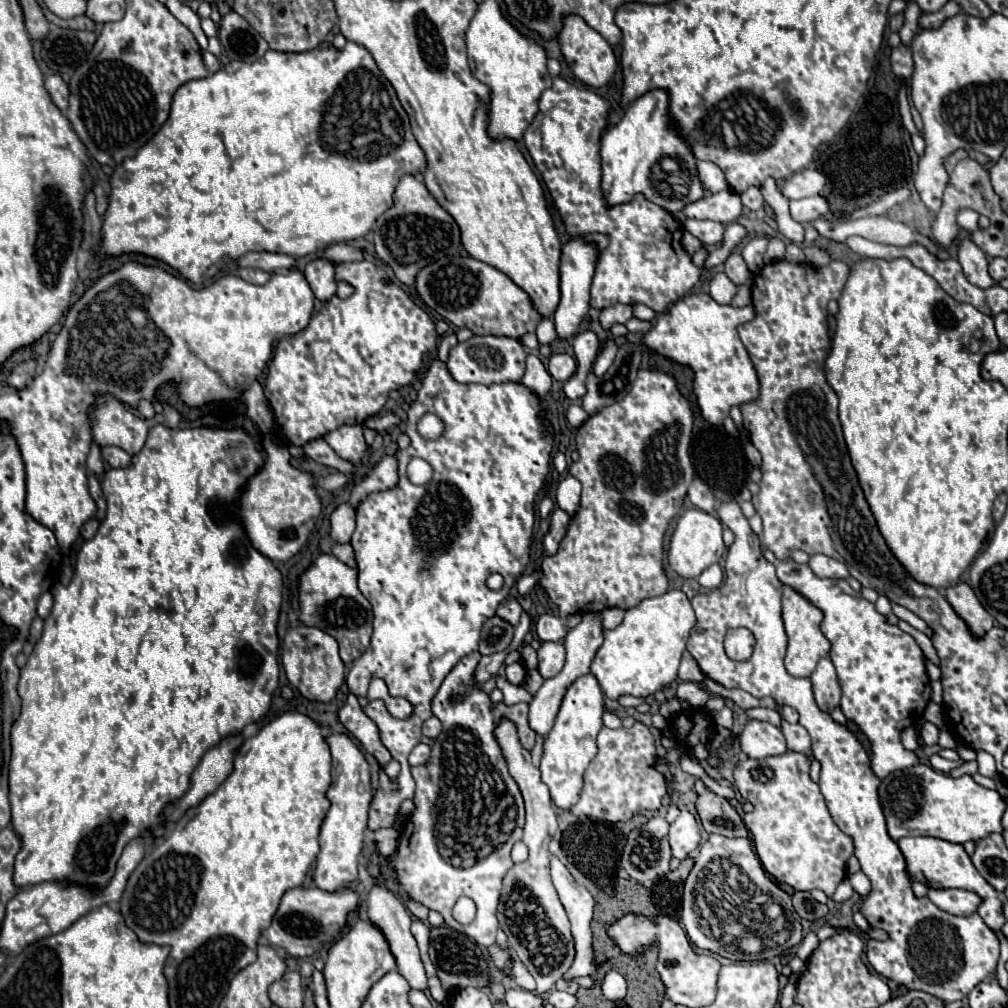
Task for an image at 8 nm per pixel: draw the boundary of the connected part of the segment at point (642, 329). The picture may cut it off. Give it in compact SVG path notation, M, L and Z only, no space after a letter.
M631 318L627 324L625 324L627 328L629 328L629 332L637 332L637 334L645 334L645 332L649 332L649 328L651 328L651 322L649 320L639 320L639 318Z

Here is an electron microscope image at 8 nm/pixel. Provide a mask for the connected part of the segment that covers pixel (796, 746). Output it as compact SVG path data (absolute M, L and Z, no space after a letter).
M781 718L781 732L783 732L785 740L787 740L787 748L789 748L789 750L803 752L803 754L807 754L809 758L813 758L813 754L811 754L811 738L809 738L809 734L805 732L803 726L799 726L799 724L789 724L787 720Z

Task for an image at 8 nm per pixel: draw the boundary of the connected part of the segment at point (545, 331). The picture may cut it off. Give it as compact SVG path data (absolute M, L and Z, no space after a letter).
M543 318L537 326L537 340L539 344L553 344L557 340L557 334L553 332L553 322Z

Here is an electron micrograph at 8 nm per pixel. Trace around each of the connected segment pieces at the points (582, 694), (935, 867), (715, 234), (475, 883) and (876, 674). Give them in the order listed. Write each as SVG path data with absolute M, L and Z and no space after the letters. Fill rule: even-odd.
M585 674L577 678L569 688L561 702L561 710L555 718L555 726L551 728L549 736L543 744L543 758L541 758L541 780L547 784L551 792L553 804L569 812L569 808L577 802L581 790L583 790L583 774L589 766L589 762L597 754L597 732L601 730L603 722L603 692L595 680L593 674Z
M919 836L919 838L901 838L897 842L897 846L905 856L907 872L909 872L911 878L919 880L923 876L929 888L961 888L961 890L977 892L983 898L983 904L977 910L979 916L983 918L983 922L991 930L1001 930L1003 928L1005 916L1003 916L1003 904L999 900L999 892L981 878L981 874L977 872L977 868L973 866L971 858L967 856L967 852L963 850L961 844L951 844L951 842L945 842L945 840L939 840L939 838Z
M687 220L685 230L691 232L695 238L699 238L703 244L713 246L723 240L725 226L719 222L711 222L711 220Z
M471 652L465 658L461 658L459 664L447 674L439 692L433 698L433 714L443 722L443 732L437 736L433 744L431 760L425 766L411 768L413 778L417 782L415 810L405 824L405 830L399 838L399 848L389 864L393 868L393 876L399 882L399 886L413 900L425 904L431 910L437 910L453 930L465 932L471 940L475 940L481 946L491 946L495 942L495 934L499 928L495 914L497 914L497 900L501 894L501 880L505 872L513 866L509 852L511 846L517 840L521 840L523 824L525 824L523 798L515 780L507 770L505 758L501 756L501 748L493 736L493 724L497 724L497 716L509 716L509 720L517 724L521 744L529 748L535 744L535 732L527 724L529 704L505 706L501 702L495 710L491 710L489 696L475 682L475 668L479 660L481 660L479 652ZM461 896L469 896L477 904L477 916L467 926L459 924L451 916L451 910Z
M765 550L765 558L775 564L781 584L791 586L803 598L823 612L821 632L831 642L831 662L837 668L841 686L841 710L847 720L855 722L871 742L871 768L879 778L895 770L917 764L915 752L903 748L899 734L903 728L913 726L931 698L929 676L925 670L925 656L915 638L903 632L899 626L889 624L883 614L875 610L859 592L855 592L847 580L819 578L807 564L781 562Z

